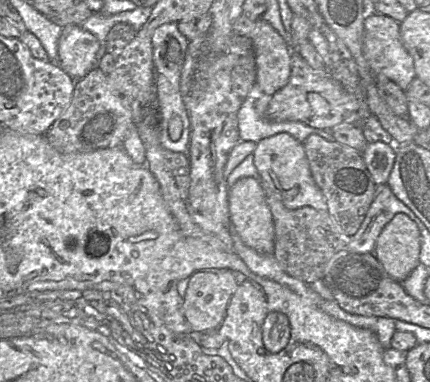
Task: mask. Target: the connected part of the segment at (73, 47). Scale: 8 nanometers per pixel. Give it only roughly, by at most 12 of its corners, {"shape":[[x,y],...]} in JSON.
{"shape":[[64,26],[58,65],[74,80],[97,66],[102,44]]}

